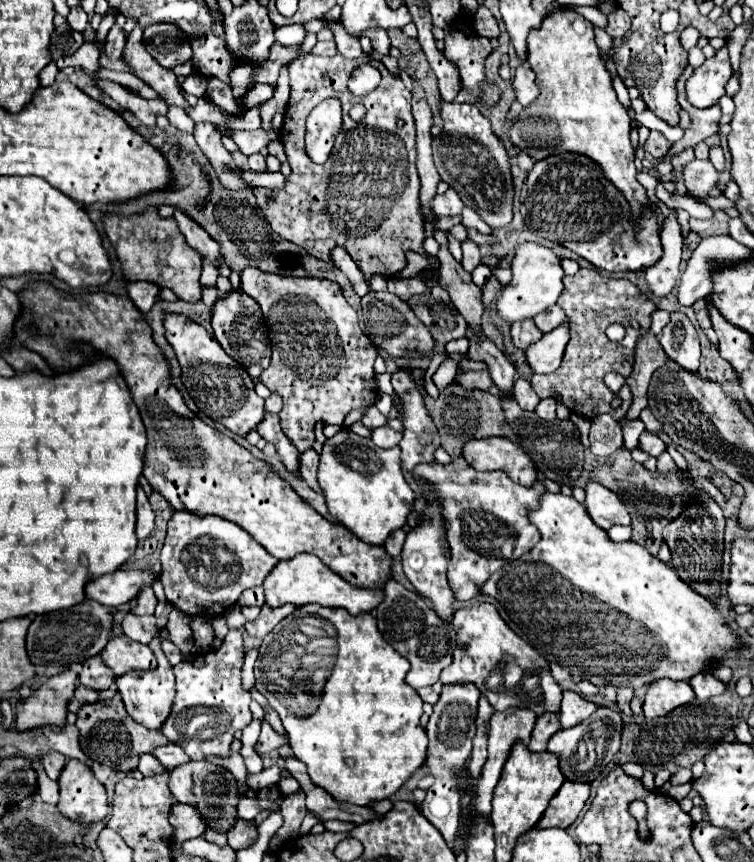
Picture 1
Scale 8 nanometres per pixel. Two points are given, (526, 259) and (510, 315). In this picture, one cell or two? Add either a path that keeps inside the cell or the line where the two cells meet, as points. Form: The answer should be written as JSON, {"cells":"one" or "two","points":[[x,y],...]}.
{"cells":"one","points":[[513,301]]}

